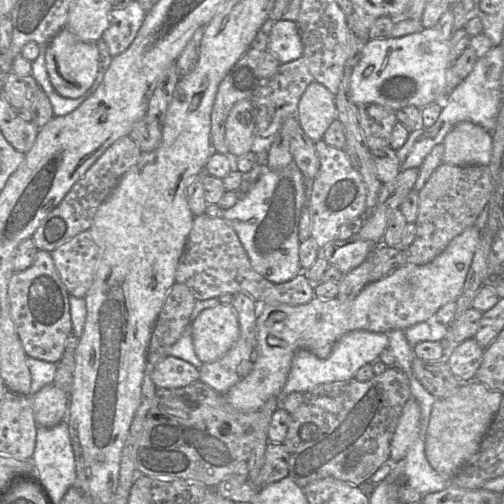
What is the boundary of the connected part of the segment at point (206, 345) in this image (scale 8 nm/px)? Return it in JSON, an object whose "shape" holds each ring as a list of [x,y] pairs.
{"shape":[[[219,305],[199,313],[192,323],[192,339],[199,360],[212,363],[223,357],[240,335],[239,323],[231,305]]]}

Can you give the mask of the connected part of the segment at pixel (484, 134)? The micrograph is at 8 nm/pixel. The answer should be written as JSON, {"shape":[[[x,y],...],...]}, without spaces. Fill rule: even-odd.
{"shape":[[[463,121],[456,124],[442,144],[444,145],[443,163],[457,166],[488,166],[491,161],[493,138],[483,127],[473,122]]]}

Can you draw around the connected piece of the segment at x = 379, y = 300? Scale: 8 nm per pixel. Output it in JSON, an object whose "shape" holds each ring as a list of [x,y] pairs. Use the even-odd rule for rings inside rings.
{"shape":[[[475,225],[456,236],[433,261],[424,265],[398,267],[388,276],[368,283],[355,297],[323,300],[314,297],[301,305],[259,305],[256,320],[257,356],[251,372],[226,394],[227,402],[237,410],[259,410],[274,396],[279,396],[288,378],[292,359],[300,349],[327,358],[336,342],[346,333],[365,330],[388,333],[405,330],[420,322],[432,320],[444,305],[455,302],[463,293],[465,280],[482,236]],[[284,313],[282,321],[272,322],[270,315]]]}

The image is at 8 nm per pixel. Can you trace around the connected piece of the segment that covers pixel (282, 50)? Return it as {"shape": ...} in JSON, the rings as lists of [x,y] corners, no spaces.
{"shape":[[[274,21],[268,37],[268,50],[280,63],[290,62],[303,56],[303,44],[295,21]]]}

